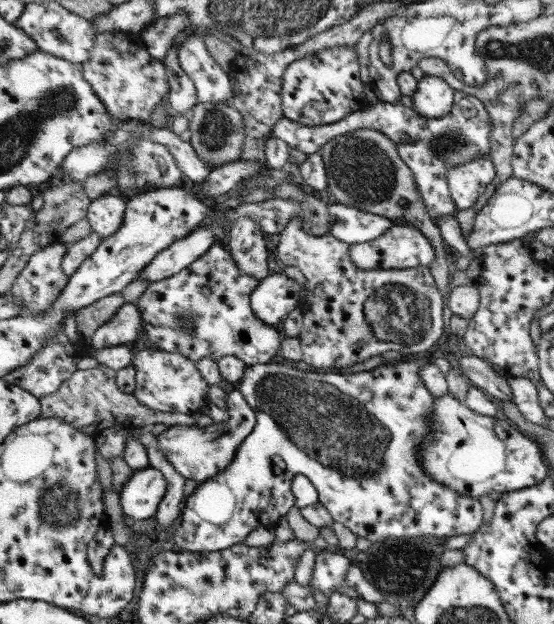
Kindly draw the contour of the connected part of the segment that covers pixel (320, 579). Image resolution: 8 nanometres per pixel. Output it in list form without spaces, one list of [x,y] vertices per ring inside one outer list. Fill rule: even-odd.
[[[322,551],[315,558],[310,586],[332,595],[337,588],[346,587],[346,576],[353,561],[338,552]]]

